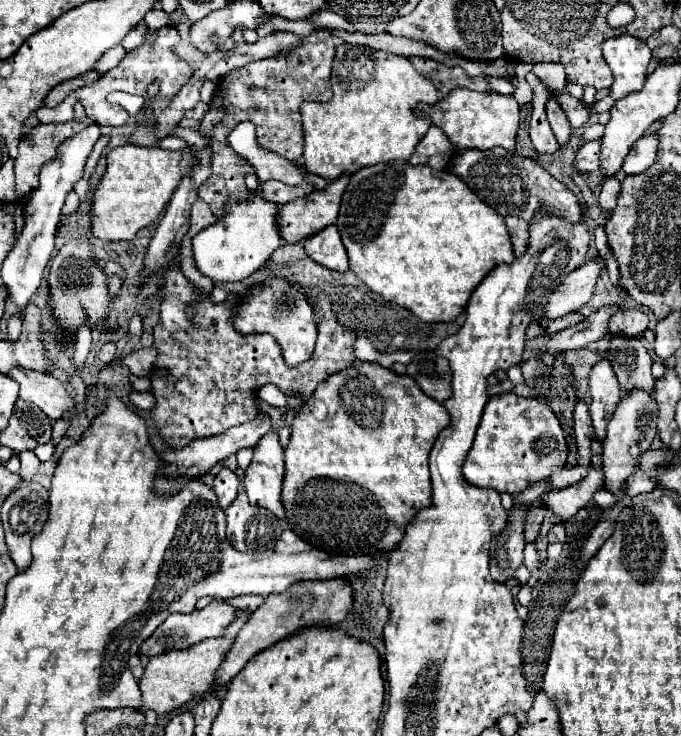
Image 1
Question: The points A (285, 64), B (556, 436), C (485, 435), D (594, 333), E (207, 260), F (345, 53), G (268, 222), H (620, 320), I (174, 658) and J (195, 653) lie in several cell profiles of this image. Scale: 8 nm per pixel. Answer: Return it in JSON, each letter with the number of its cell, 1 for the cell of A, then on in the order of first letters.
{"A":1,"B":2,"C":2,"D":3,"E":4,"F":5,"G":4,"H":6,"I":7,"J":7}

